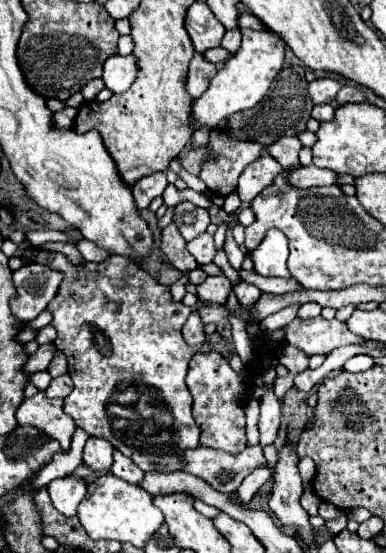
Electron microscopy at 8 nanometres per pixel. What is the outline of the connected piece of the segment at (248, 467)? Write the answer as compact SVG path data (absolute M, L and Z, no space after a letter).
M249 445L239 455L209 447L187 449L183 459L187 461L185 471L191 471L223 493L233 493L255 467L267 467L267 459L259 445Z

